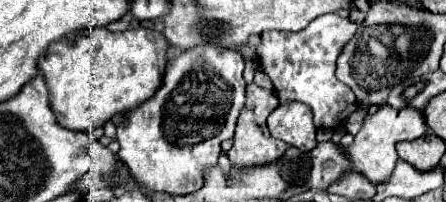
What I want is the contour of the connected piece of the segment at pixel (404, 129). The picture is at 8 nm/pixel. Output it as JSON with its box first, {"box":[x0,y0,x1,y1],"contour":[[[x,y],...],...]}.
{"box":[343,105,429,185],"contour":[[[383,105],[383,107],[379,107],[379,111],[375,115],[365,117],[359,133],[355,135],[355,141],[349,147],[343,147],[343,153],[351,159],[351,171],[363,173],[371,183],[379,185],[379,183],[385,183],[391,177],[391,171],[395,169],[395,163],[399,159],[395,145],[403,139],[411,141],[425,133],[429,133],[429,127],[427,127],[421,111],[415,111],[411,107],[393,109],[389,105]]]}

